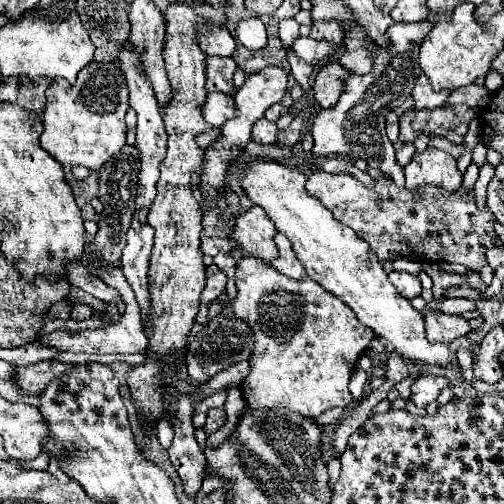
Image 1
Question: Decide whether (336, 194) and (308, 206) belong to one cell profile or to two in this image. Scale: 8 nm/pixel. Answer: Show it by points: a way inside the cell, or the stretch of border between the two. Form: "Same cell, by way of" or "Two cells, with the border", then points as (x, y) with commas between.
Two cells, with the border (307, 175), (306, 190), (314, 198), (320, 200), (339, 223), (351, 228), (356, 233), (356, 236), (362, 237), (362, 240), (365, 241)

